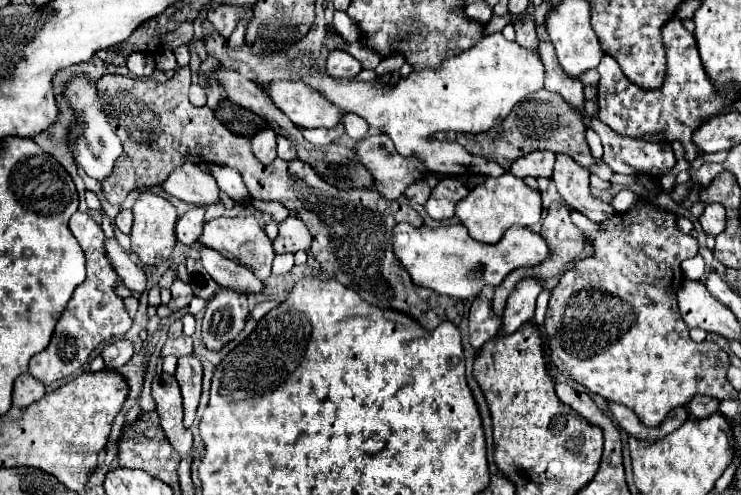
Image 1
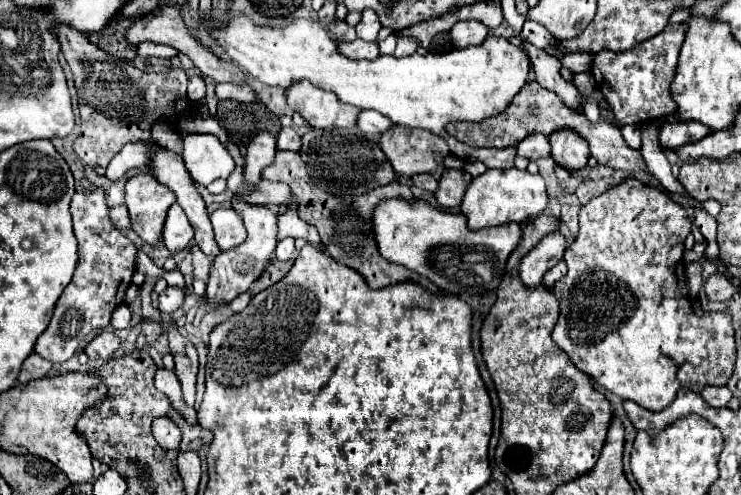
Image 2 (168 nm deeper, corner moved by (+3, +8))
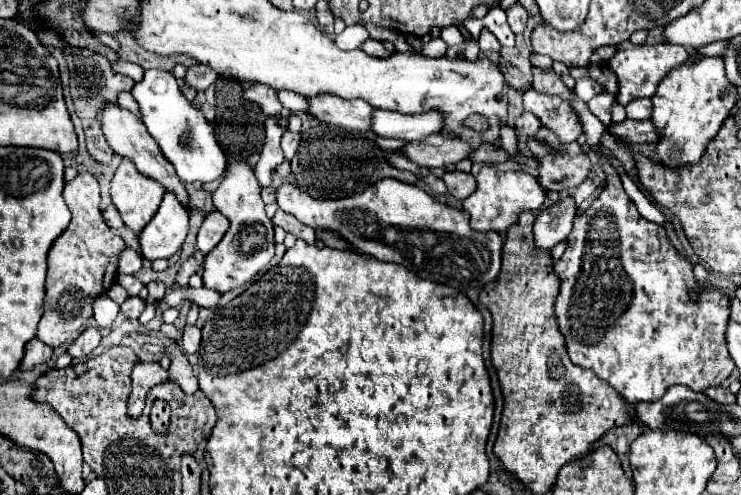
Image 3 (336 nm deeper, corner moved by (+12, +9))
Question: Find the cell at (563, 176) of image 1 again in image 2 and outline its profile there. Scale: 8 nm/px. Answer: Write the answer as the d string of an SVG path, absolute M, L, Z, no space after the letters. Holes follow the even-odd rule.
M569 129L565 131L557 131L553 133L553 137L549 137L551 141L551 157L555 159L557 165L569 169L569 171L581 171L585 169L587 161L589 161L589 145L585 145L585 141L581 141L581 137L577 137L577 133L569 133Z

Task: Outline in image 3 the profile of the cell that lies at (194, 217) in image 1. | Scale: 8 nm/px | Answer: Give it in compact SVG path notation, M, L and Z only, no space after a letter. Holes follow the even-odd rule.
M166 192L158 212L138 234L142 256L150 262L158 258L172 258L188 234L188 224L188 208L176 198L174 192Z

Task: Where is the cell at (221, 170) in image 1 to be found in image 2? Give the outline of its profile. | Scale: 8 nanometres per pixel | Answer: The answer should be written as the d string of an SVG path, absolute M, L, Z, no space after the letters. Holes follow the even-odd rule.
M187 133L183 135L183 147L185 167L193 181L201 185L209 185L215 179L227 179L235 169L233 157L215 135Z

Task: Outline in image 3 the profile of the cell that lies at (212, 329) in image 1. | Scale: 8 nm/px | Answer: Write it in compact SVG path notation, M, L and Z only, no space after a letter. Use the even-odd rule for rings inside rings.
M232 162L226 170L224 180L212 194L214 206L222 212L230 228L224 238L206 254L204 260L204 286L216 292L228 292L232 288L244 286L252 280L274 256L274 226L264 212L264 202L260 198L260 184L254 176L254 170L246 162Z

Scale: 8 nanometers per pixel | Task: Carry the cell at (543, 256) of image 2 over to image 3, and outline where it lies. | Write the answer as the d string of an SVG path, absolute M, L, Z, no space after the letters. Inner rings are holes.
M574 198L558 200L554 206L544 208L536 216L534 238L540 250L552 250L560 240L566 240L572 230L572 220L576 216Z

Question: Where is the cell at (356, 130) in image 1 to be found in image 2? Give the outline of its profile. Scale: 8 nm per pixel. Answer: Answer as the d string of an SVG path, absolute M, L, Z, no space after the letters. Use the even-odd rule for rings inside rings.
M361 111L357 115L357 129L361 129L363 133L383 133L389 127L391 127L389 121L385 121L385 117L381 117L381 113Z

